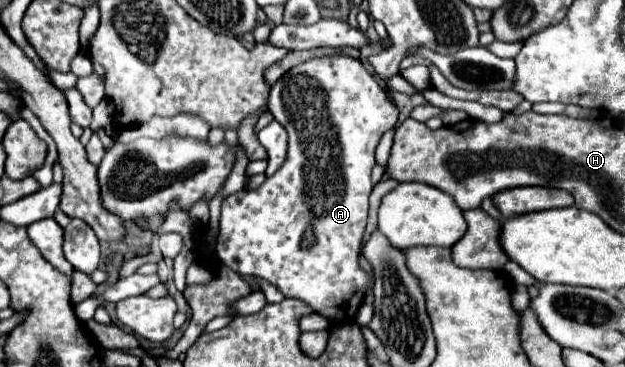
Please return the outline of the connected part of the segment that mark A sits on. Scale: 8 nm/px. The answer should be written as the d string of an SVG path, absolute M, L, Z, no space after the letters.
M330 55L330 57L316 57L312 61L304 61L300 65L296 65L294 69L290 69L288 73L284 73L284 77L280 77L280 81L276 81L270 87L270 97L268 97L268 111L274 115L274 119L288 131L288 153L286 153L286 161L282 163L282 167L268 177L258 189L250 191L250 189L242 189L234 195L228 195L222 201L222 215L220 215L220 233L218 233L218 245L216 245L216 255L220 255L220 261L230 267L232 271L250 271L246 275L258 275L266 281L270 281L274 287L278 287L278 291L284 297L294 297L304 301L314 313L326 317L332 325L340 325L340 323L348 323L352 321L352 317L356 315L358 307L364 301L366 291L372 285L372 277L360 267L358 257L360 257L360 247L362 247L362 235L366 229L366 219L368 219L368 195L372 191L372 181L370 181L370 171L374 167L374 149L380 141L380 137L398 121L398 109L386 99L384 89L378 85L378 81L364 69L364 65L360 63L360 59L352 59L346 55Z

